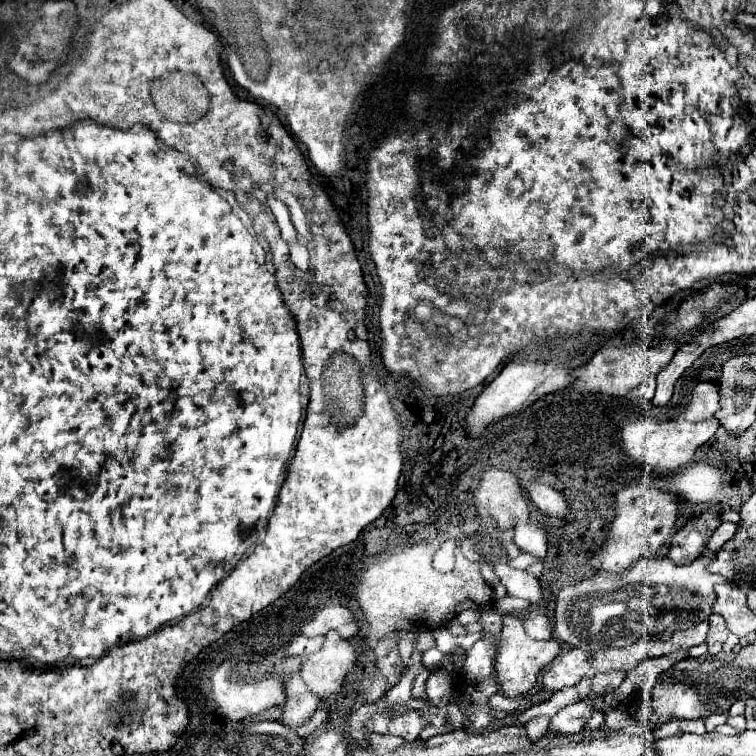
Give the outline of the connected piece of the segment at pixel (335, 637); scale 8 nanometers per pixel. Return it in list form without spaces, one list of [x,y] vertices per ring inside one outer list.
[[[331,630],[325,638],[325,646],[301,668],[303,682],[321,700],[337,694],[343,688],[347,674],[351,674],[357,666],[357,648],[353,642],[341,638],[335,630]]]

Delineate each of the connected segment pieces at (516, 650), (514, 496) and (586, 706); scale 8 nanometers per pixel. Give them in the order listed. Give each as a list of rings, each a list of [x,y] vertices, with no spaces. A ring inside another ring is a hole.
[[[501,616],[501,622],[503,622],[503,628],[501,628],[501,640],[497,644],[495,672],[497,672],[497,678],[499,678],[503,694],[509,696],[509,698],[521,698],[537,684],[539,672],[547,664],[551,664],[561,654],[563,648],[561,648],[561,644],[555,638],[547,640],[547,642],[531,640],[525,634],[525,630],[523,630],[523,622],[517,620],[515,616],[511,616],[511,620],[503,620],[503,616]]]
[[[487,470],[481,478],[481,486],[475,492],[475,506],[479,512],[487,512],[489,508],[501,508],[497,514],[497,522],[505,528],[513,528],[517,520],[529,518],[529,506],[525,492],[515,474],[507,470]]]
[[[585,698],[585,700],[581,700],[581,702],[569,704],[569,706],[563,708],[561,712],[557,712],[557,714],[553,716],[549,728],[555,730],[555,732],[561,732],[561,734],[581,732],[593,712],[595,712],[593,700],[591,700],[591,698]]]

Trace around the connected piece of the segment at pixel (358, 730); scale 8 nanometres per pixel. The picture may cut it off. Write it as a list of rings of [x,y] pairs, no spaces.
[[[363,704],[357,712],[351,714],[351,726],[349,726],[349,732],[353,736],[353,740],[359,744],[359,746],[365,746],[365,722],[375,714],[375,704]]]

